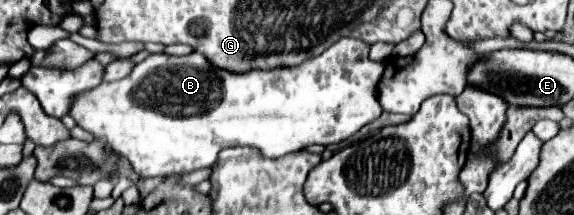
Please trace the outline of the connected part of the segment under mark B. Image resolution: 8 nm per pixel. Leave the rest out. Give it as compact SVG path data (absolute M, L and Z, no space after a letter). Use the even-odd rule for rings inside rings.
M353 38L335 42L321 56L311 58L297 68L257 70L247 74L219 70L199 52L189 56L151 54L136 64L127 78L99 84L99 88L77 96L69 114L83 130L91 132L95 138L103 138L115 152L125 156L139 176L165 178L169 174L187 174L199 168L209 168L217 162L221 150L233 146L249 146L261 150L263 156L281 158L311 144L329 146L347 140L365 124L379 118L381 104L377 102L375 90L383 76L383 68L385 62L369 60L369 44Z

